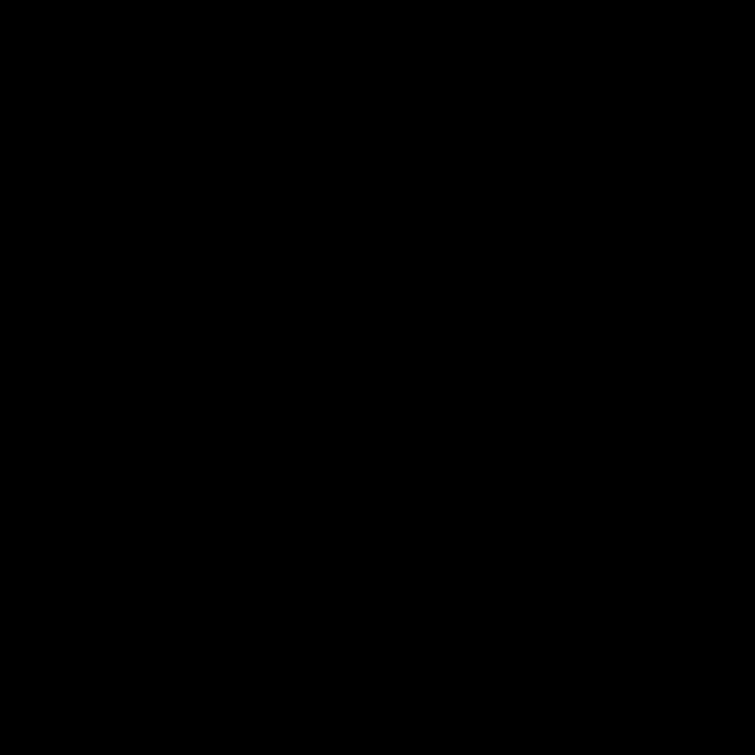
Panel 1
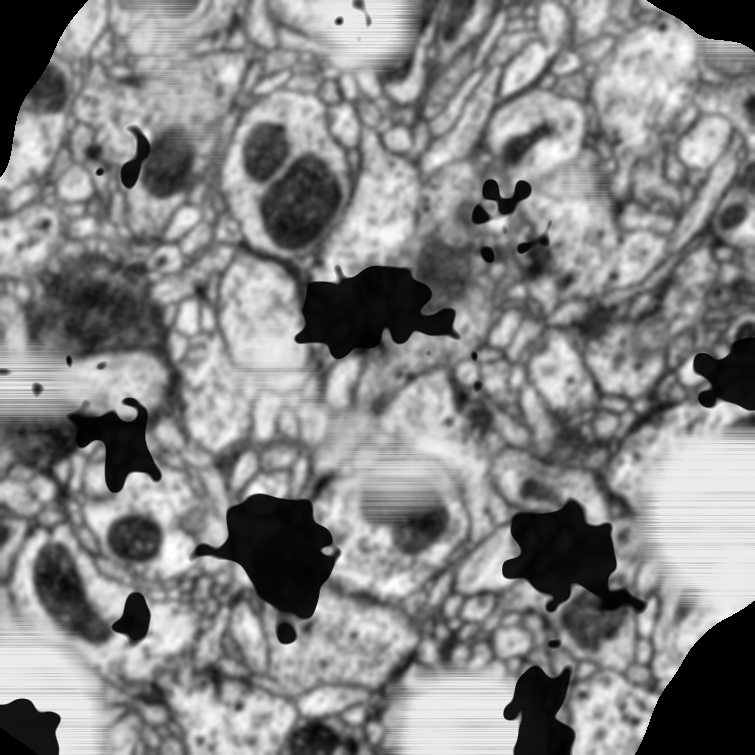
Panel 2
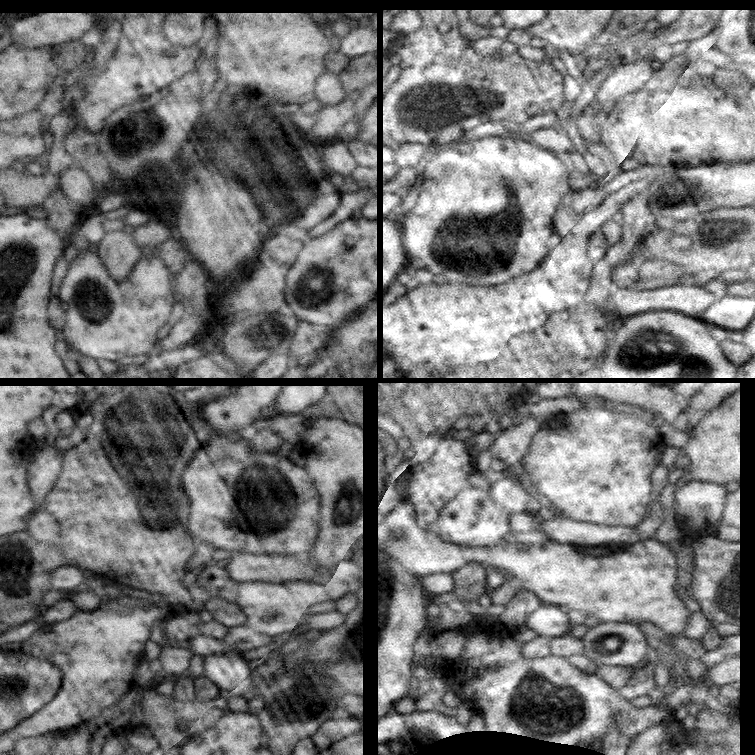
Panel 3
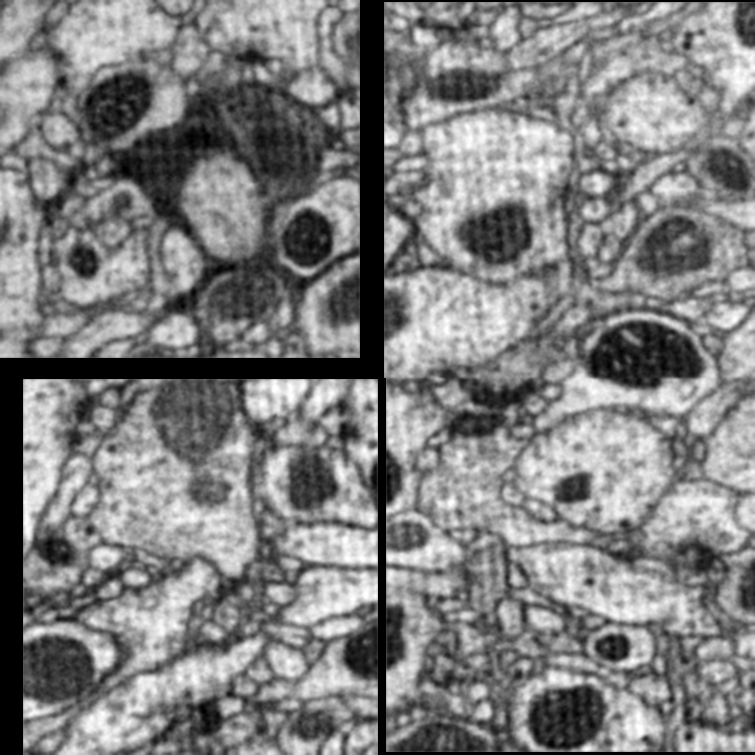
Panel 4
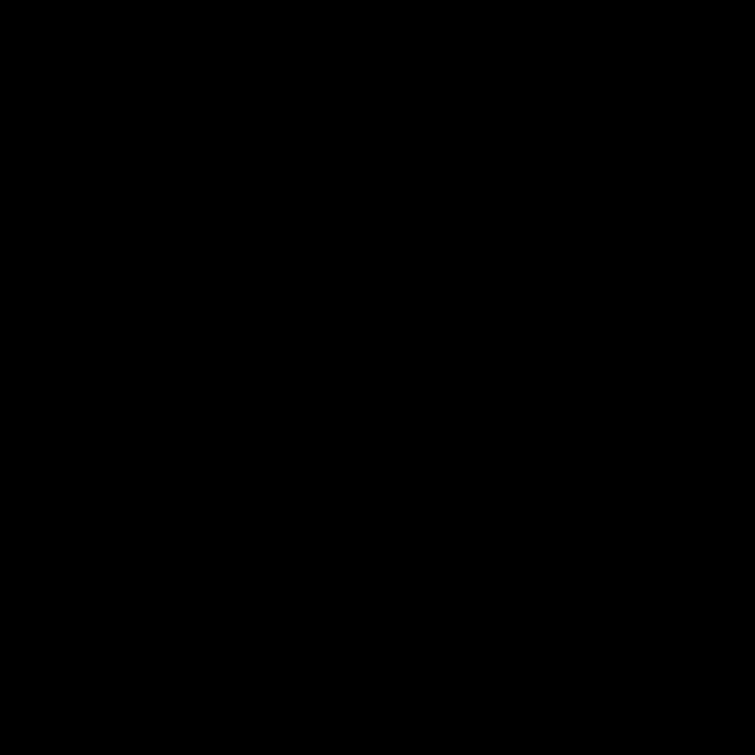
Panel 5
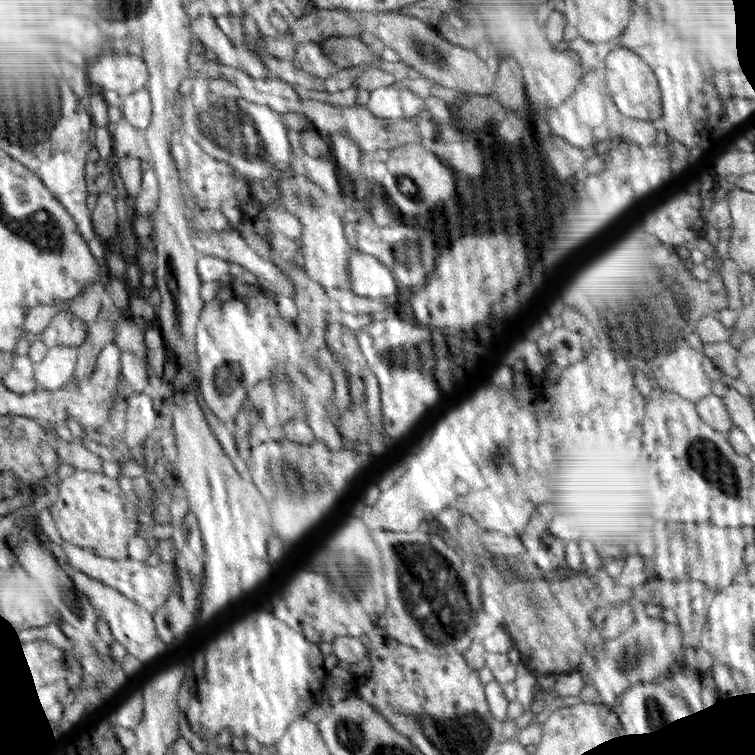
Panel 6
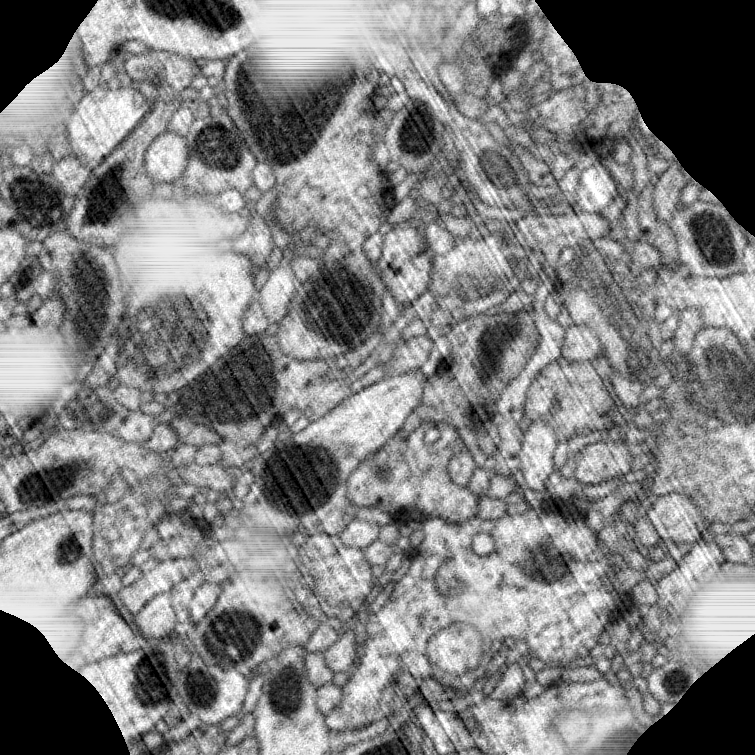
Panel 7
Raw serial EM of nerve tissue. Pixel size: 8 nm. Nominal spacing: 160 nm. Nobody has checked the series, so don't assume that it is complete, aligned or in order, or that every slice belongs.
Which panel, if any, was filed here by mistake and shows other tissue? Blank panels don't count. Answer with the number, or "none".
7

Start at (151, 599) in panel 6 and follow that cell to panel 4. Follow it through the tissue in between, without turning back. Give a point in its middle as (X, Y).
(509, 612)

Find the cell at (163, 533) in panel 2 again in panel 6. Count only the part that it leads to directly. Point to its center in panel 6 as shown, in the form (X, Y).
(394, 101)

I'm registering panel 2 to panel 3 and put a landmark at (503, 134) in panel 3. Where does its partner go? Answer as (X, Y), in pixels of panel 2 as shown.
(236, 118)

